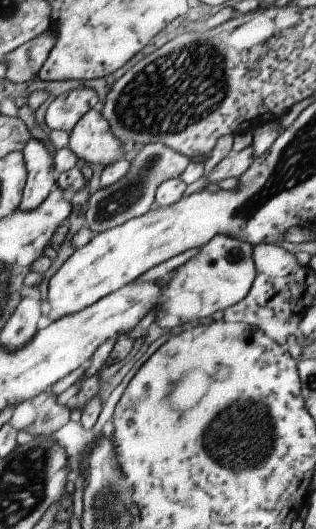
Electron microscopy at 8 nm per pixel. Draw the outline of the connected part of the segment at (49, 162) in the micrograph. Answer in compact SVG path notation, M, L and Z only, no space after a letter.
M33 138L21 152L27 177L17 210L36 210L56 185L53 157L40 141Z

